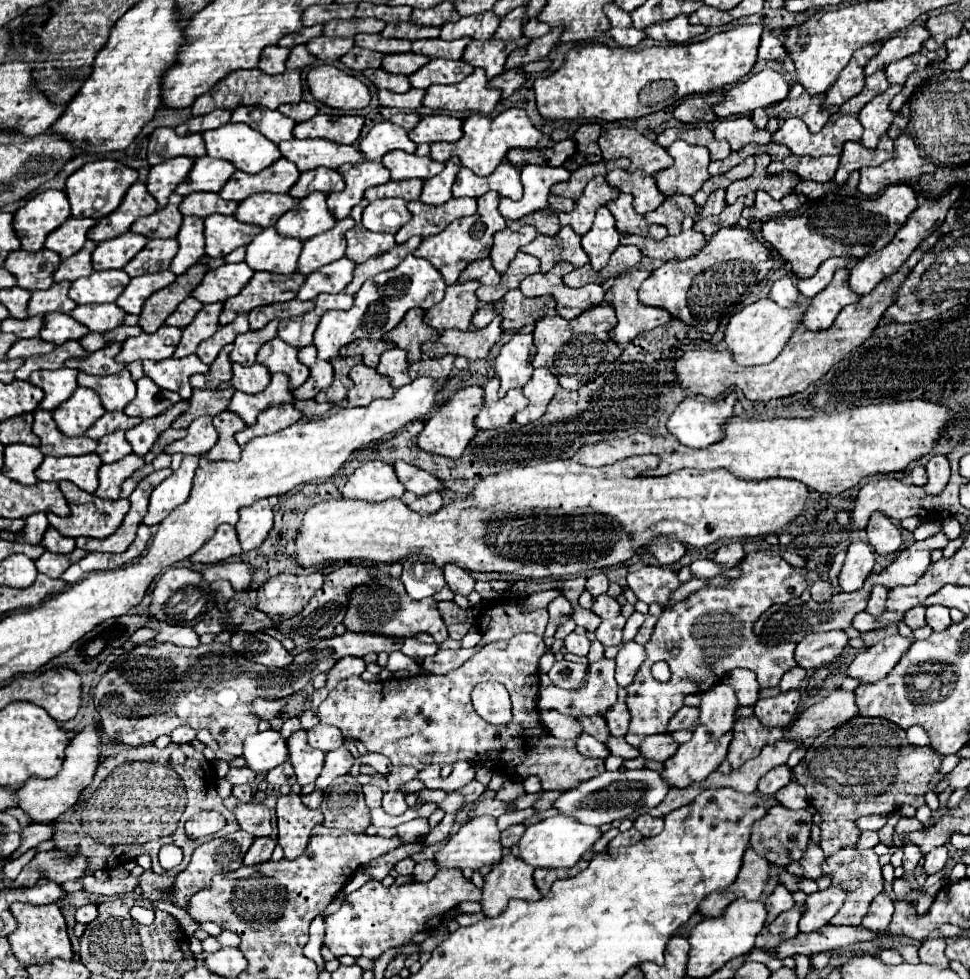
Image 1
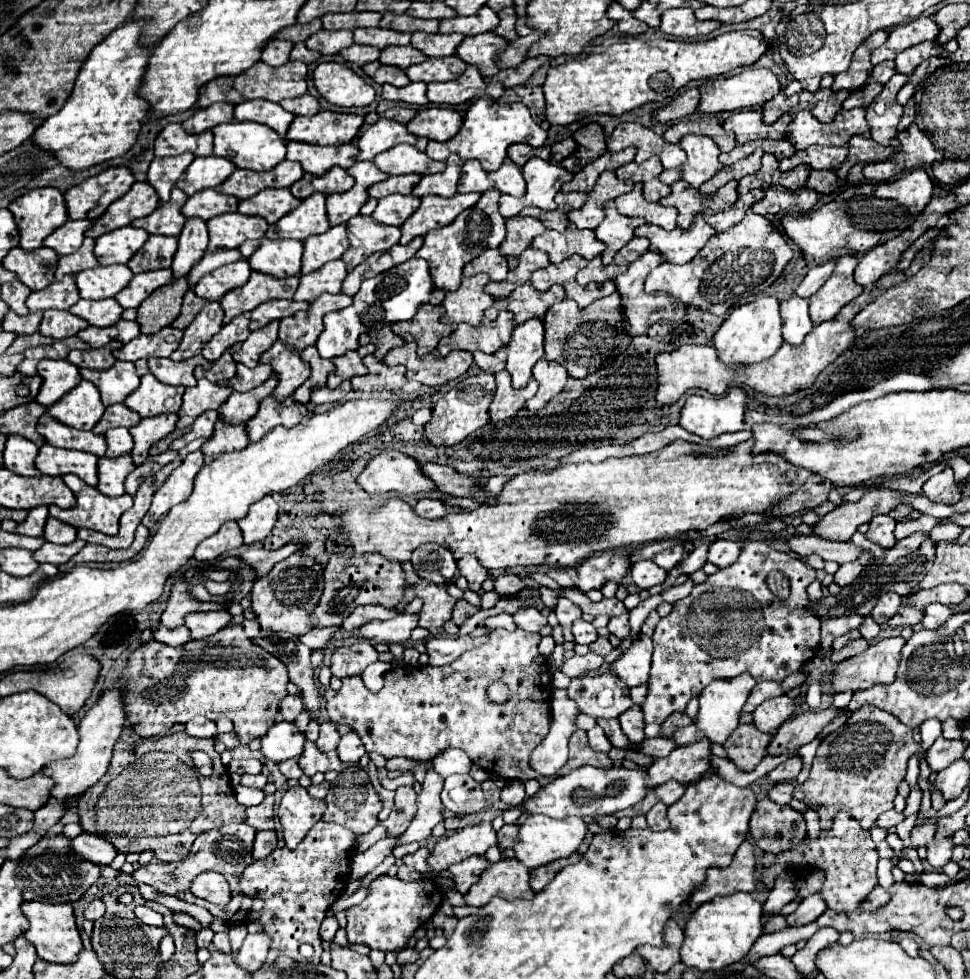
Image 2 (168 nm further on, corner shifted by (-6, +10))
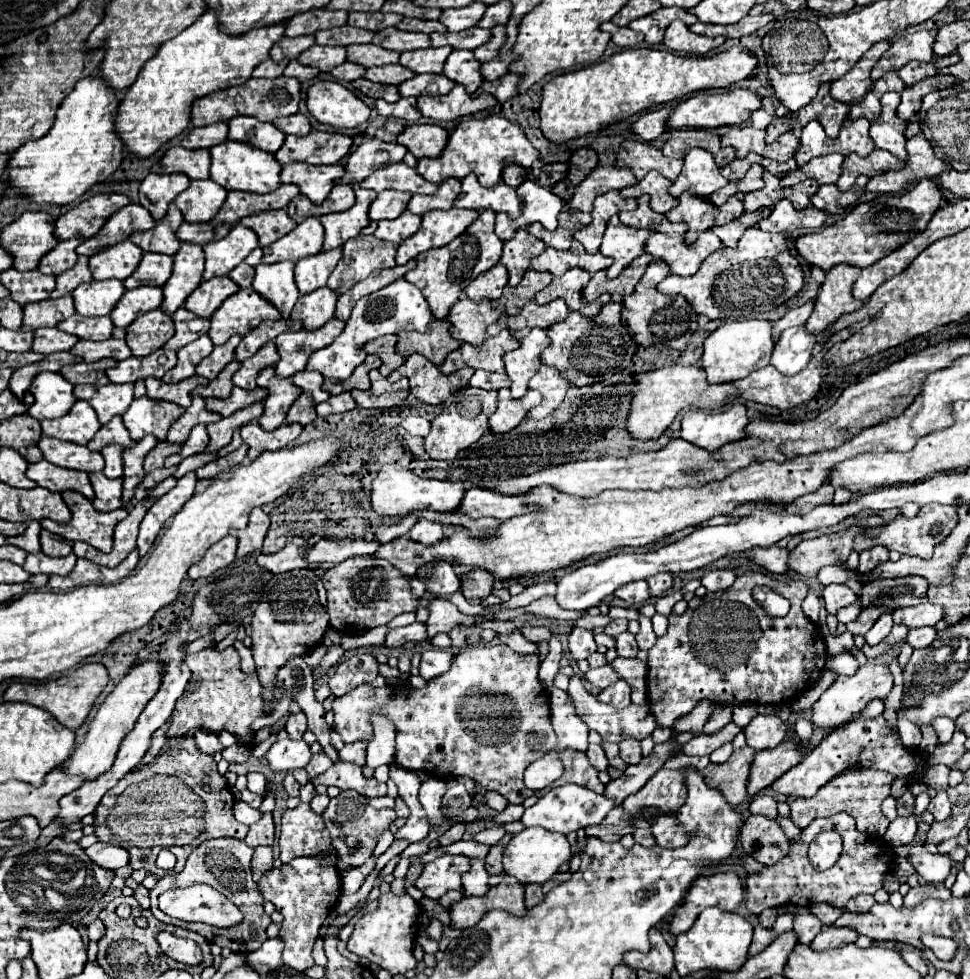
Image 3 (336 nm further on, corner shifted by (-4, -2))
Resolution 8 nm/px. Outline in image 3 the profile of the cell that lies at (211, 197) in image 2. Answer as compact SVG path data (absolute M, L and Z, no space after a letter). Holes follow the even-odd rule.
M182 223L180 229L176 231L176 237L182 241L182 243L196 243L196 245L206 245L210 241L216 241L216 239L222 239L230 233L230 227L228 225L222 225L222 227L212 227L210 223L202 223L202 225L196 225L196 223Z

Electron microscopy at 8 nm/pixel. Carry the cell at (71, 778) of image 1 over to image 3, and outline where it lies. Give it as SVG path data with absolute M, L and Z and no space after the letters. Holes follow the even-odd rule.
M152 659L152 661L144 661L144 663L134 665L122 677L122 681L114 687L114 691L98 707L98 713L96 713L94 721L90 723L90 729L86 733L84 743L68 759L68 763L70 763L66 767L68 775L84 775L86 779L96 779L98 775L106 773L112 767L112 763L116 759L116 753L118 753L118 747L120 747L120 741L134 729L134 725L138 721L138 715L144 711L146 703L160 689L164 671L166 671L166 663L160 661L160 659Z

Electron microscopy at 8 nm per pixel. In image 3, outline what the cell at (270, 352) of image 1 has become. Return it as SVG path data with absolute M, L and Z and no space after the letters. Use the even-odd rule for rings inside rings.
M270 367L258 375L256 383L258 383L258 387L268 389L268 393L270 393L268 399L264 401L264 413L258 419L258 425L264 431L274 431L284 423L290 405L300 395L300 389L296 385L292 385L290 379L276 377L274 369L270 369Z

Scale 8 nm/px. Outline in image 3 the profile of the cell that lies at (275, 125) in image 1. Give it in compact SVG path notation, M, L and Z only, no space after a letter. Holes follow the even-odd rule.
M234 117L228 121L228 139L230 141L240 141L240 143L248 143L252 147L258 149L266 149L268 153L276 153L286 135L280 133L278 129L274 129L272 123L260 123L258 119L252 117Z

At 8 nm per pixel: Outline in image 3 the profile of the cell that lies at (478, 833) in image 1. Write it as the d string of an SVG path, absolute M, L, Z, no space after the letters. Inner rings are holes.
M444 855L432 863L426 863L424 873L416 879L414 887L418 887L424 893L424 897L438 901L450 889L462 891L460 877L468 869L470 869L470 857Z

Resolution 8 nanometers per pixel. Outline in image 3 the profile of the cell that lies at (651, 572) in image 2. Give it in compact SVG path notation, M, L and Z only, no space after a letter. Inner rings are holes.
M644 579L630 581L628 585L622 585L622 589L618 589L614 597L622 599L622 601L628 601L628 603L644 603L644 601L650 599L648 583Z

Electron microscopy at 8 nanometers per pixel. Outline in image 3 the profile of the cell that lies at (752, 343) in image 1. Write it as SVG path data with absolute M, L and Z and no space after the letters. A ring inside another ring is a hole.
M730 321L710 333L710 337L704 341L702 369L708 375L708 383L730 383L736 379L744 379L756 369L766 367L770 363L772 349L772 321Z

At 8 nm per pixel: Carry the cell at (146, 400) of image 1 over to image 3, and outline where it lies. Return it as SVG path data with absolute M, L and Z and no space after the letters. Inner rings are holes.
M140 397L132 401L128 411L122 415L122 419L134 441L140 441L144 435L154 435L158 441L166 441L166 433L170 425L182 413L184 407L178 407L174 403Z

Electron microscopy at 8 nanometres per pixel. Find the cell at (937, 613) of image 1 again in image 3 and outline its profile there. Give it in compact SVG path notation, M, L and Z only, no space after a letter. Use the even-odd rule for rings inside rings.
M920 627L920 629L910 629L906 643L912 649L924 649L936 639L936 629L934 627Z

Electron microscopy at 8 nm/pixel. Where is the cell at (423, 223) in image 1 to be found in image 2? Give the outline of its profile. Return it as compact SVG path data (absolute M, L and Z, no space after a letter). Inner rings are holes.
M456 193L454 197L448 197L448 199L436 197L436 195L422 197L422 205L418 207L418 211L414 215L410 215L406 219L406 223L402 225L400 243L406 245L414 237L426 235L430 229L452 223L464 209L476 205L478 199L480 199L478 193L466 193L466 195Z

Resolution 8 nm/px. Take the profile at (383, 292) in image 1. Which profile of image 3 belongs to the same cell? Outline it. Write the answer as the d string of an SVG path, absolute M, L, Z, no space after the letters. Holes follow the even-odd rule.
M398 279L394 283L390 283L388 287L362 297L360 301L356 301L350 319L346 321L346 327L342 331L342 335L328 347L318 349L310 355L306 369L308 371L318 371L324 377L336 379L336 381L344 381L352 375L352 371L364 363L364 351L362 347L376 337L382 335L396 335L400 331L424 331L430 323L434 321L426 299L422 297L420 289L416 289L416 285L410 285L404 279Z

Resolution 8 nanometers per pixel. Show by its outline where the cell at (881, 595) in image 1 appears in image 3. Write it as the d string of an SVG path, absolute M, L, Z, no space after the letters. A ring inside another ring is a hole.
M886 613L886 615L882 615L882 617L874 623L874 627L866 633L866 643L868 643L868 645L878 645L884 637L890 635L890 629L892 629L892 615Z

